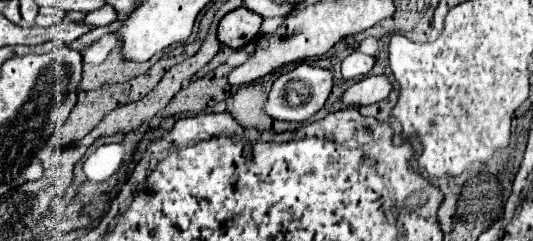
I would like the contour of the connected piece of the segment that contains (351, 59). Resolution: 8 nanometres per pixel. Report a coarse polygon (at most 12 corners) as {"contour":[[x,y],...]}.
{"contour":[[359,50],[343,60],[343,78],[355,80],[371,72],[375,58]]}

